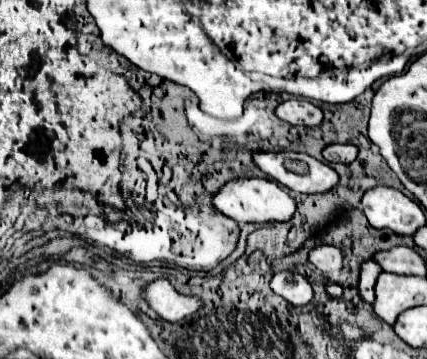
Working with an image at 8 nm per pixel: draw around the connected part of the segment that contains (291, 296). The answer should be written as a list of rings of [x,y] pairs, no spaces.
[[[275,272],[269,286],[277,296],[285,298],[293,306],[305,306],[313,298],[311,284],[297,272]]]

